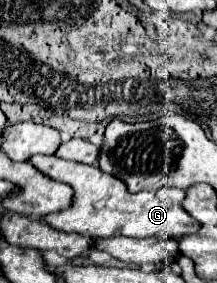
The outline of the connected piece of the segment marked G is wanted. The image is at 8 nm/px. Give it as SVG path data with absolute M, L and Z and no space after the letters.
M31 156L29 162L49 176L51 180L65 182L73 188L73 202L69 208L43 216L43 222L61 232L77 232L87 238L111 238L111 236L133 236L133 238L179 238L199 230L199 224L181 208L183 190L163 186L159 190L143 190L131 194L127 186L111 176L103 174L97 166L61 160L57 156Z

